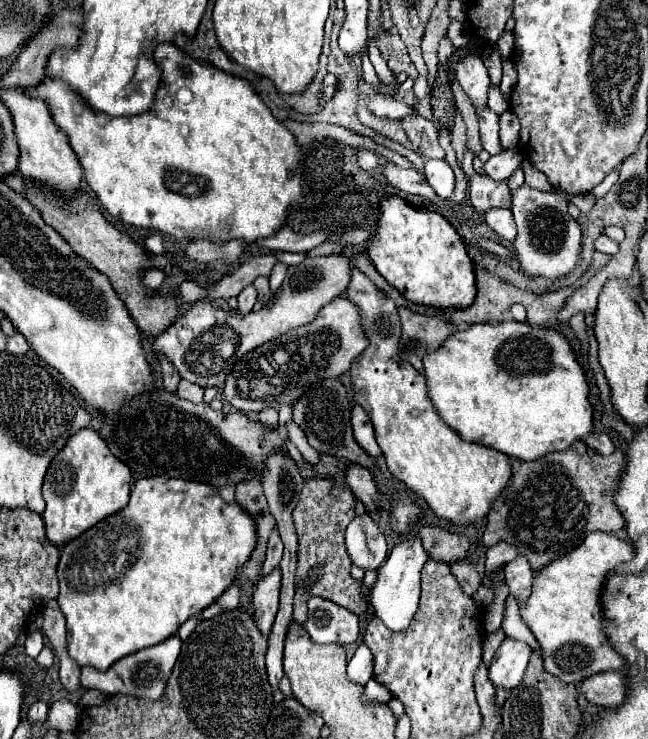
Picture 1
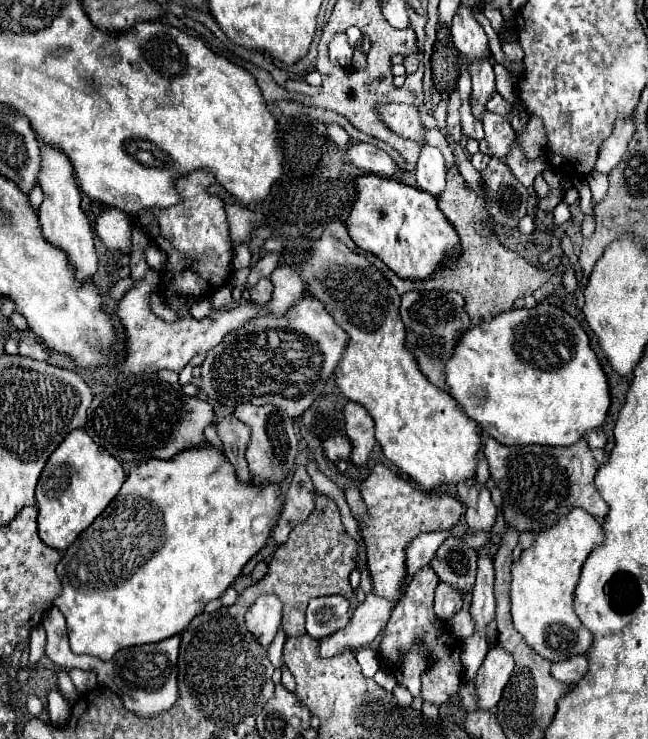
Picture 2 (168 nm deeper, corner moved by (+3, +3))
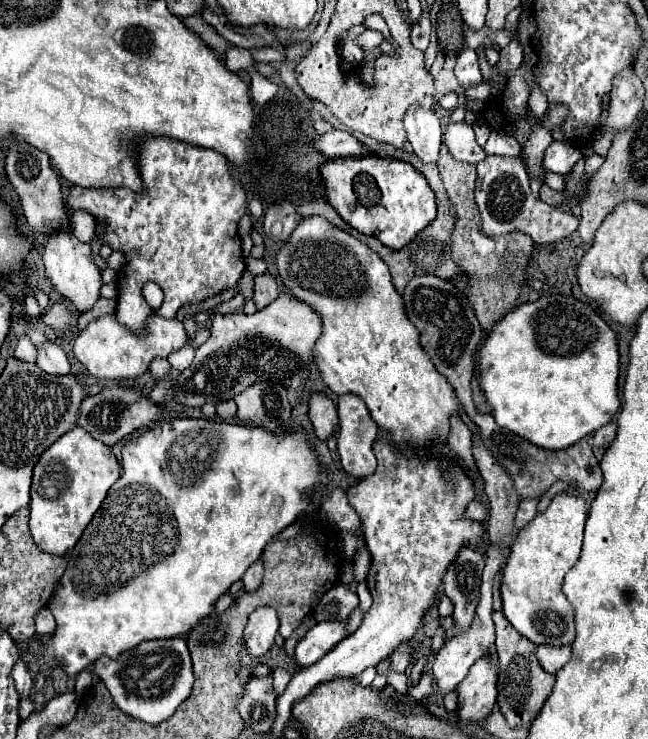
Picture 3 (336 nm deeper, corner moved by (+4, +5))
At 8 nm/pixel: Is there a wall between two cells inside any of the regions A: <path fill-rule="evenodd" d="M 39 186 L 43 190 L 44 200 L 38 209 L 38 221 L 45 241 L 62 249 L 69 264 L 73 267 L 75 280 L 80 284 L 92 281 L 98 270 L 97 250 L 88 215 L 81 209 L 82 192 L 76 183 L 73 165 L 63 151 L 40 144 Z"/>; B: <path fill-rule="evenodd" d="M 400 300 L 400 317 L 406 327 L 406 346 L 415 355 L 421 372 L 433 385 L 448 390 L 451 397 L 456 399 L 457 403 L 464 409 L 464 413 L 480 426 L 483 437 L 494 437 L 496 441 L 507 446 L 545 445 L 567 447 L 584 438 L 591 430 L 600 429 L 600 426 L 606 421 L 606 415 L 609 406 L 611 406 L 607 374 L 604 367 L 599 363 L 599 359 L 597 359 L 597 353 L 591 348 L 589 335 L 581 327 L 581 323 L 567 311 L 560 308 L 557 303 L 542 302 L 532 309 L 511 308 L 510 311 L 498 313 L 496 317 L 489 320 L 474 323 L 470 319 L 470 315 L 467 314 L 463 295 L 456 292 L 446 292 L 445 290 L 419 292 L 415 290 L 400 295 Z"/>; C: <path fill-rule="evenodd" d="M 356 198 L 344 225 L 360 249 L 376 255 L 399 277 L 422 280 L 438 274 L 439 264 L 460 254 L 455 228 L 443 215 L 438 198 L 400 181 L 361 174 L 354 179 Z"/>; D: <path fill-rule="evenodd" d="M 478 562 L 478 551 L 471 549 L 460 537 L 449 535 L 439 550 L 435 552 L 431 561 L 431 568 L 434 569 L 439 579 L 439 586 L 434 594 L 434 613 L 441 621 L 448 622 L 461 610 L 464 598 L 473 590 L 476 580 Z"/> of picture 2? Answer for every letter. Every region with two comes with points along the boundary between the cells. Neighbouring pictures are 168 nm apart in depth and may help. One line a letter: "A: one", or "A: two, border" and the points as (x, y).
A: one
B: two, border (473, 322), (458, 339), (450, 357), (446, 361), (443, 375), (448, 389)
C: one
D: two, border (440, 582), (450, 584), (464, 597)

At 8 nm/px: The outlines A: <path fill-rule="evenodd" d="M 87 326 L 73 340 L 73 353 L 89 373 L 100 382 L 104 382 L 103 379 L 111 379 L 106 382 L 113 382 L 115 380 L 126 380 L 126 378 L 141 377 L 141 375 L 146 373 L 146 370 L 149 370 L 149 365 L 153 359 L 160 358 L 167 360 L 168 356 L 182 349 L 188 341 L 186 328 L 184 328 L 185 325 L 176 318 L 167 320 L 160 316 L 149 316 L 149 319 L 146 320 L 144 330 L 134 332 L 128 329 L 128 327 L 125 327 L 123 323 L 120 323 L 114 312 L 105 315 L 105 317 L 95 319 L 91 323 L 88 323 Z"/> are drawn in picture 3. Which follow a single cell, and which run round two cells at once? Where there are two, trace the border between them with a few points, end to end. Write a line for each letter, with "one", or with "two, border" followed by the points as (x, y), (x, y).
A: one

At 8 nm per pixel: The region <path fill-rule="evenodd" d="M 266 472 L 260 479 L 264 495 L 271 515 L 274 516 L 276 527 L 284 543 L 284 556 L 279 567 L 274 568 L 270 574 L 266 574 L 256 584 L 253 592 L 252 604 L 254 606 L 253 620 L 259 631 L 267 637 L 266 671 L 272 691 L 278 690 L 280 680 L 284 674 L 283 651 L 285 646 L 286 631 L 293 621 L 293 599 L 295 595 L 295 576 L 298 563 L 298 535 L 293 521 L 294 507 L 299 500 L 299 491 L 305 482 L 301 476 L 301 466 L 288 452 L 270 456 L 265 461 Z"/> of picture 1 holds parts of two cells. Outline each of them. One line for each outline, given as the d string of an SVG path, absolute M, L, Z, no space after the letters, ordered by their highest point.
M288 452L280 453L279 455L270 456L265 461L266 472L264 477L260 479L264 495L267 498L267 503L271 515L274 516L276 527L280 533L282 542L284 543L284 556L279 563L281 568L281 592L279 594L278 610L272 625L271 632L267 636L267 654L266 654L266 671L268 681L272 687L272 691L278 690L280 680L284 674L283 670L283 651L285 646L286 631L293 621L293 599L295 595L295 576L298 563L298 535L293 521L294 507L299 500L299 491L305 482L301 476L301 466Z
M276 567L270 574L266 574L259 580L253 592L253 620L265 637L271 632L278 610L281 578L281 568Z

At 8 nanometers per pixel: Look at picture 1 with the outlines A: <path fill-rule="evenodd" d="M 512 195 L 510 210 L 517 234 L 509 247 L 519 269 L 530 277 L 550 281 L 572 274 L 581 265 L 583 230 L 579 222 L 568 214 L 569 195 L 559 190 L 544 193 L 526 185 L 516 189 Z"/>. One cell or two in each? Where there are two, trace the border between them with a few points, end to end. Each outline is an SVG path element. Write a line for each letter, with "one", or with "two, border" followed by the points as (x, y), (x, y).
A: one

